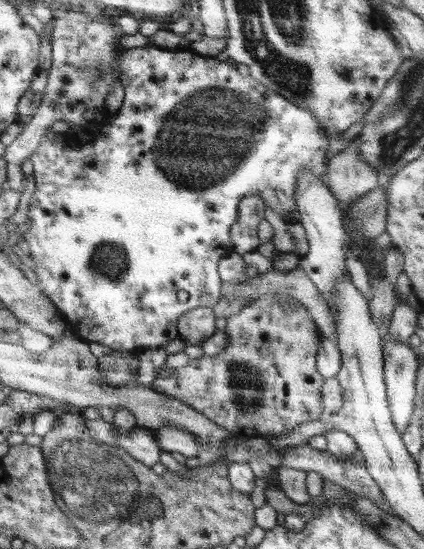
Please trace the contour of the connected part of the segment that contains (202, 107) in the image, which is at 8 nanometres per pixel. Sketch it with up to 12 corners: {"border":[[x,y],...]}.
{"border":[[136,47],[23,238],[74,336],[165,347],[246,195],[327,172],[310,110]]}

